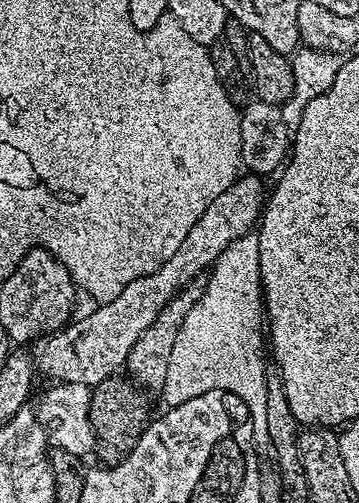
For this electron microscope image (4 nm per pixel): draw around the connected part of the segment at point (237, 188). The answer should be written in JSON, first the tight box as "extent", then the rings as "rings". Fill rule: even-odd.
{"extent":[31,175,267,387],"rings":[[[257,175],[238,176],[227,191],[223,191],[223,195],[212,201],[203,215],[199,215],[193,226],[184,230],[171,259],[167,259],[160,269],[127,283],[119,295],[93,307],[97,309],[91,310],[86,317],[35,341],[31,356],[36,372],[50,377],[48,380],[53,383],[66,381],[90,387],[114,376],[124,366],[127,355],[131,355],[131,347],[135,347],[139,335],[155,323],[155,315],[169,306],[169,300],[190,281],[212,270],[219,255],[223,255],[231,243],[258,228],[267,200],[267,185],[265,189],[261,181],[264,180]]]}

